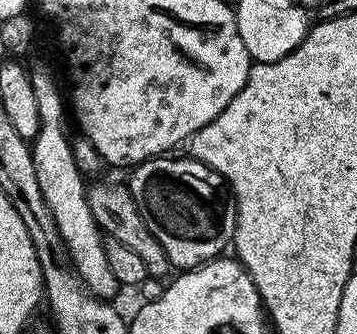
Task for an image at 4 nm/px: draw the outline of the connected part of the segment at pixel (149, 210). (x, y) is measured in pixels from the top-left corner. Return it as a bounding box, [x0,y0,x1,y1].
[127,155,237,271]

